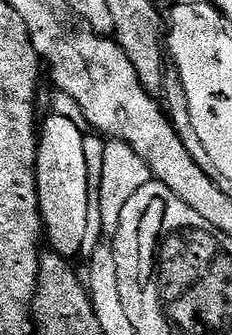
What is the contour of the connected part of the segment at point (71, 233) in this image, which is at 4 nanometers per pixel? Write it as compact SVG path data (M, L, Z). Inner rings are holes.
M52 115L43 120L38 131L36 149L36 188L40 202L42 231L55 254L69 261L84 251L87 225L87 165L81 124L64 115Z

